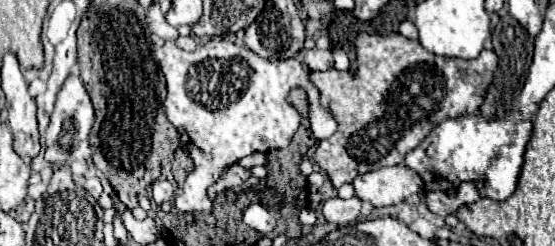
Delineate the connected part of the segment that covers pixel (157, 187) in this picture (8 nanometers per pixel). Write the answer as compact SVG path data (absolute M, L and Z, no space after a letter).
M156 180L152 184L152 198L157 206L174 198L174 188L167 180Z

